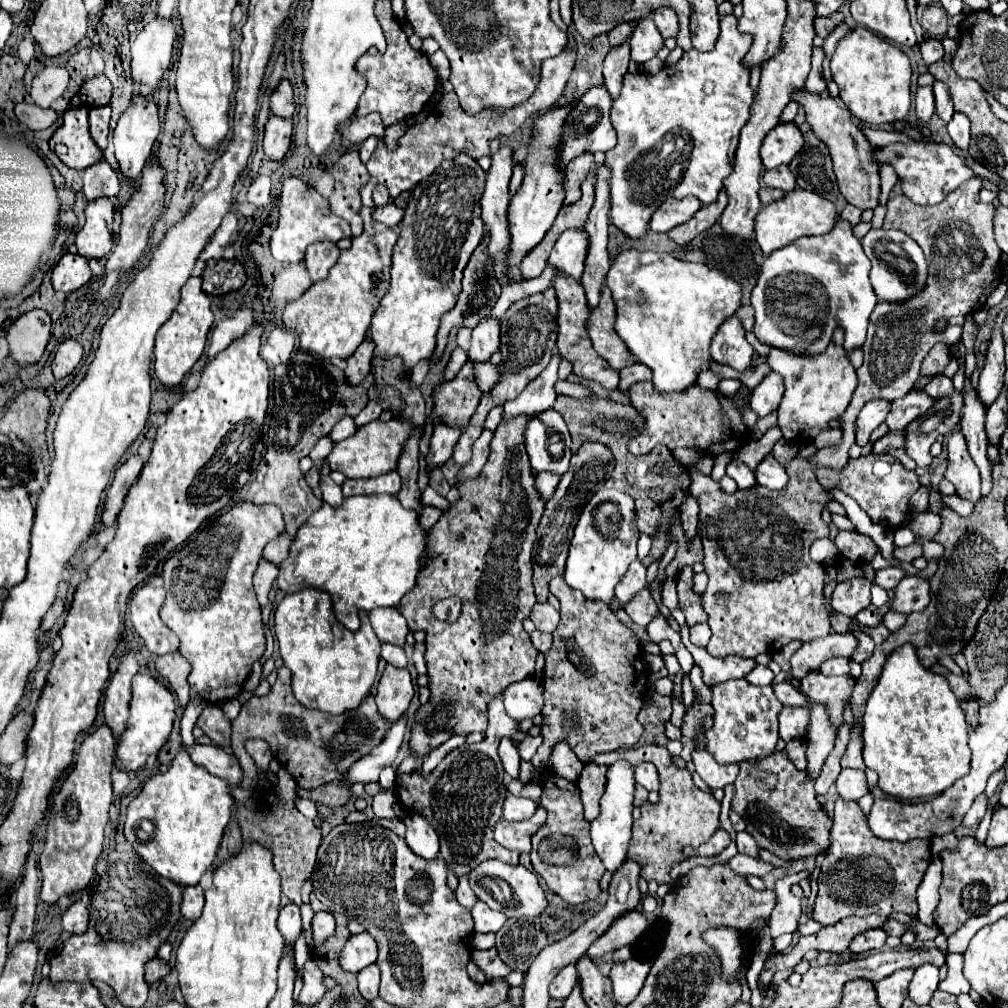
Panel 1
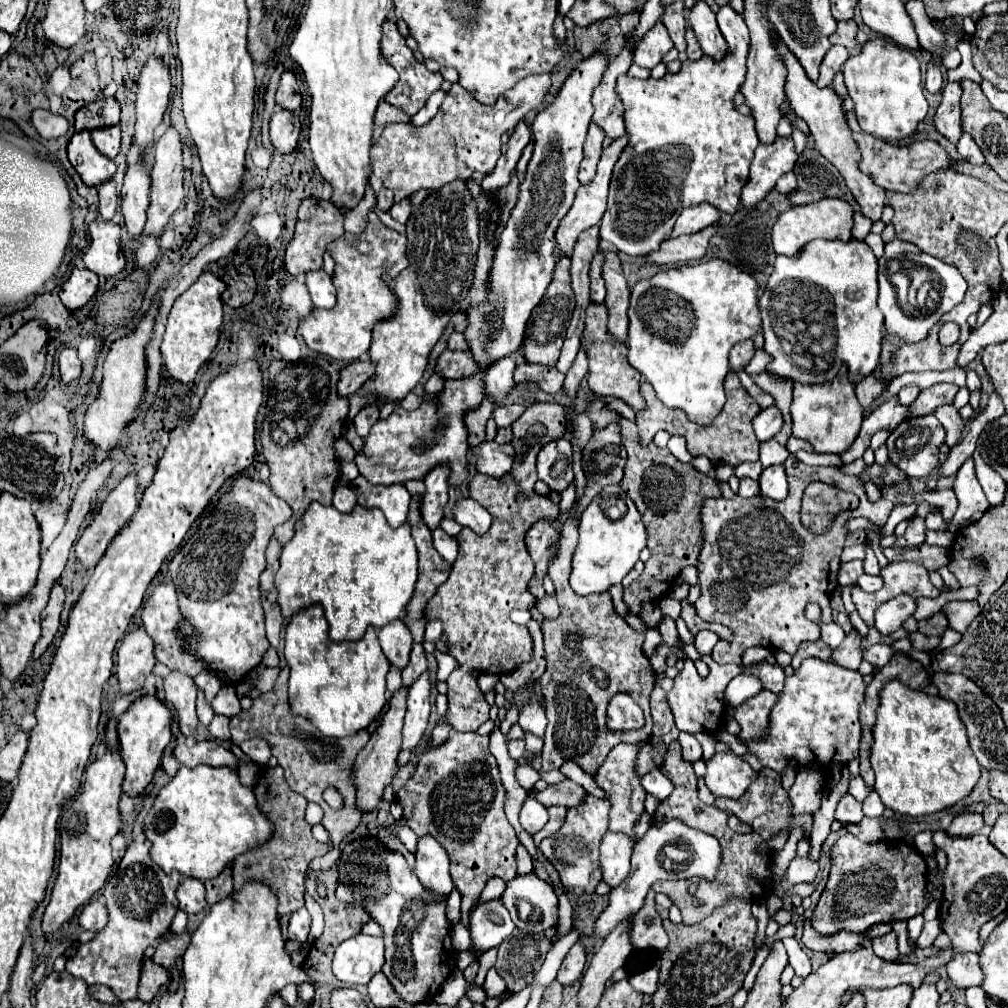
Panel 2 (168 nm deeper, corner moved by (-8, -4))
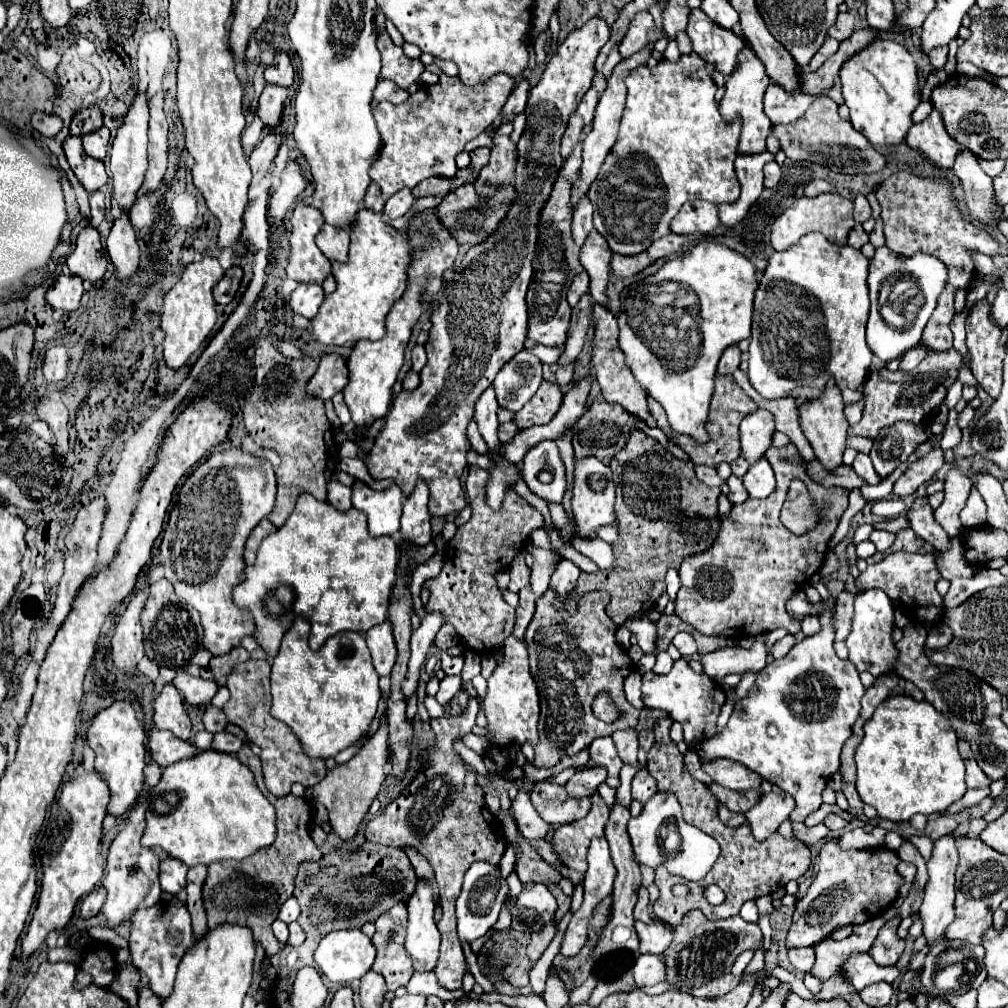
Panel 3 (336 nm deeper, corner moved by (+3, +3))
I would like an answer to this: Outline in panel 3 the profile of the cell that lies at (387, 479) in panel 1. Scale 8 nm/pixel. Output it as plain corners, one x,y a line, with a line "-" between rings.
354,479
352,505
368,515
368,531
372,537
394,535
400,529
404,499
406,497
398,485
384,491
374,491
364,481

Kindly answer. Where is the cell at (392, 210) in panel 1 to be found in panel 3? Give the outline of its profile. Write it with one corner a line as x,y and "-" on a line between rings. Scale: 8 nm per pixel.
402,189
402,191
394,193
394,195
386,201
382,213
384,213
384,217
388,217
388,219
398,219
398,217
402,217
402,215
408,213
408,209
412,207
412,201
414,201
412,191
410,191
410,189

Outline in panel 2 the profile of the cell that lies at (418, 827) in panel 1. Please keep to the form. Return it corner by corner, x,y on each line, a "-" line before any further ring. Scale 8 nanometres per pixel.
423,836
419,838
415,858
417,858
415,874
423,882
423,888
431,892
433,900
445,900
455,888
449,876
447,852
441,848
441,844
437,844
437,840
433,840
431,836

